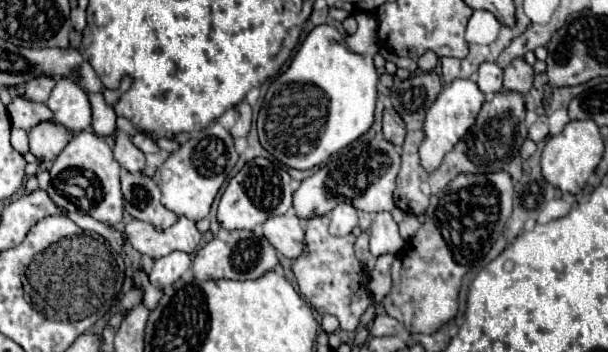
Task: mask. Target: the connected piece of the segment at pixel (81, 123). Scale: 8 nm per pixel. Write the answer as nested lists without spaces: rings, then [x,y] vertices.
[[[71,77],[57,79],[57,85],[51,91],[47,107],[53,111],[53,117],[73,133],[87,131],[91,127],[89,95]]]

